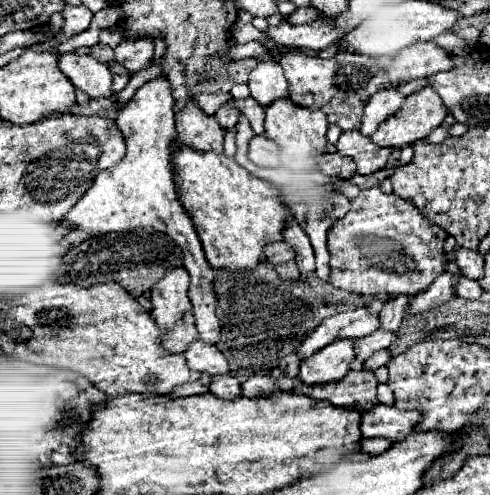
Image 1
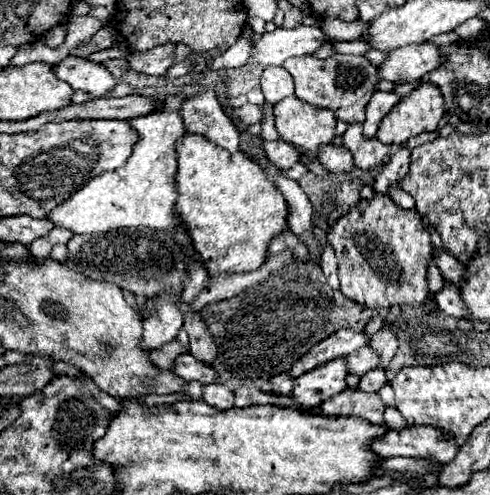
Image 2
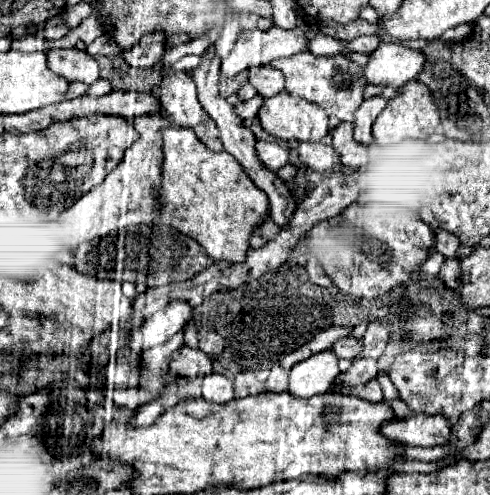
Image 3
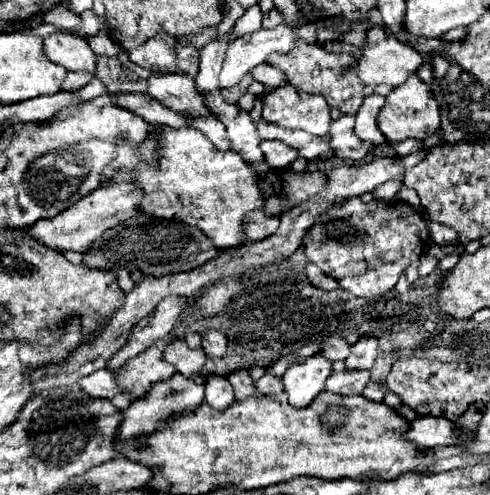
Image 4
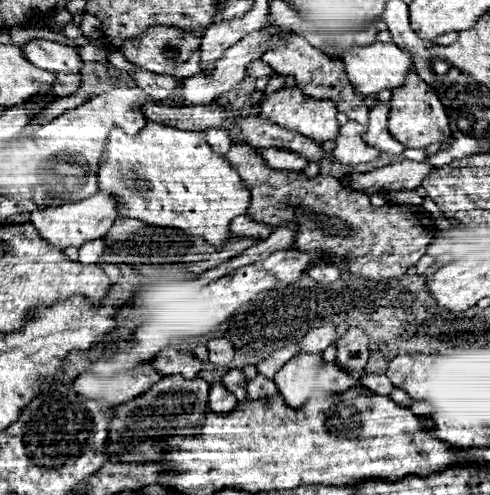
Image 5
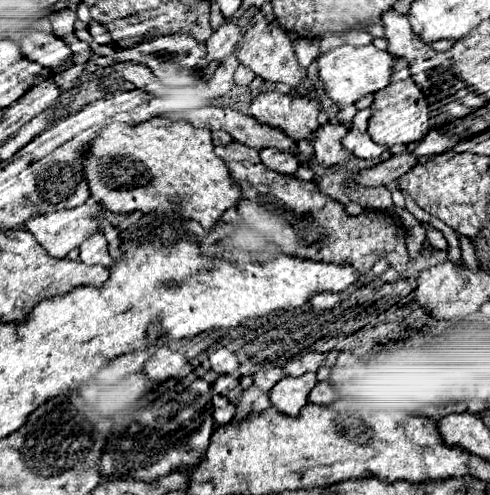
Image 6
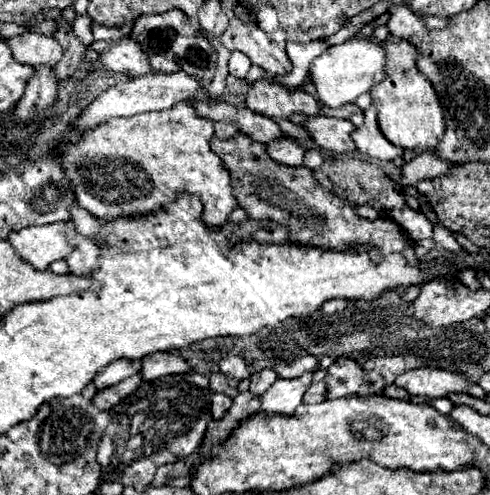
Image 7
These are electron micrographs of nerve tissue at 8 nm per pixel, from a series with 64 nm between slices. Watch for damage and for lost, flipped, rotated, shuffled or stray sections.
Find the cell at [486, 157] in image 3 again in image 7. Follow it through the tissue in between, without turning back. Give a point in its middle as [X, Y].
[468, 202]

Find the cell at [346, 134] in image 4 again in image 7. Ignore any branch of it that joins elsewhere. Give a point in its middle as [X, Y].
[329, 133]

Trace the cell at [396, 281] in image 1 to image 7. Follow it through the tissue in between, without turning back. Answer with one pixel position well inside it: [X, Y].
[263, 187]

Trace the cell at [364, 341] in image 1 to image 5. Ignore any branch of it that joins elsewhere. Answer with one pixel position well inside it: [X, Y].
[312, 342]

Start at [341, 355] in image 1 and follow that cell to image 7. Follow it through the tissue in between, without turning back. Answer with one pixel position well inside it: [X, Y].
[283, 398]

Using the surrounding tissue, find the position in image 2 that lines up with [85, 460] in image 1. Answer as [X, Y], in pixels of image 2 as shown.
[93, 461]

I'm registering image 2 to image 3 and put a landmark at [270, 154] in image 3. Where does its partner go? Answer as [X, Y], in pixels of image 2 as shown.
[284, 153]

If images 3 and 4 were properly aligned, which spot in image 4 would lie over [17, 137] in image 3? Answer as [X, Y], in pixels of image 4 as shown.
[19, 127]

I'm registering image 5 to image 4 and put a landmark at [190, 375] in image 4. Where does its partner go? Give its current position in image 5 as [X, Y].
[193, 380]

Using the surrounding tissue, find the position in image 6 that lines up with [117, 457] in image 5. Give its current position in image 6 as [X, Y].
[122, 467]

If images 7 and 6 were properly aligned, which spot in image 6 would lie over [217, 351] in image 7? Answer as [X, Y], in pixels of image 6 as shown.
[206, 350]

